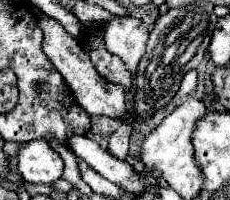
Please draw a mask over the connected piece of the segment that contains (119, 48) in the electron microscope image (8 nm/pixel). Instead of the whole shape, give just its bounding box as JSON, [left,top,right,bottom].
[104,17,148,73]

